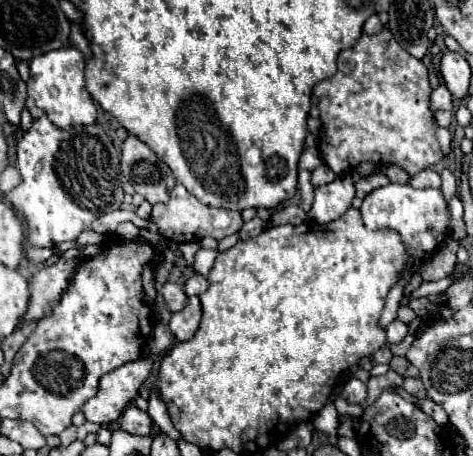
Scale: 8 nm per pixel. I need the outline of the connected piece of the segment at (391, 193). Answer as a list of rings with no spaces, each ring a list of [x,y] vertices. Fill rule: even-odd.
[[[387,184],[381,186],[379,190],[373,190],[361,206],[361,216],[363,224],[367,230],[381,230],[389,228],[401,234],[405,246],[407,246],[407,256],[417,258],[421,262],[429,260],[435,250],[447,240],[449,236],[449,206],[443,198],[443,192],[437,188],[423,188],[417,190],[409,184]]]

